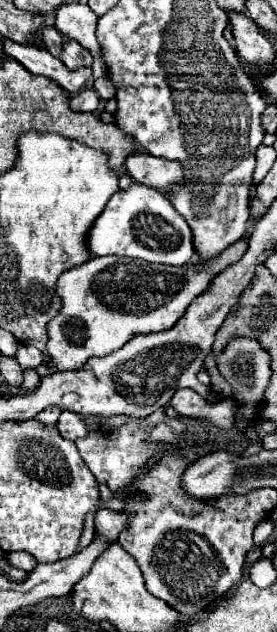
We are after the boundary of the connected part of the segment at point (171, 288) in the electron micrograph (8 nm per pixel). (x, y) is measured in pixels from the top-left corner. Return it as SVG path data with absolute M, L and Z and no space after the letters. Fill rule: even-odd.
M247 237L241 241L229 245L223 249L217 257L193 263L185 267L169 267L169 265L153 265L141 259L131 257L117 257L117 255L105 255L105 257L91 257L91 261L77 265L69 271L65 271L57 281L57 293L63 299L63 309L55 319L51 319L49 325L49 351L45 353L45 363L37 369L37 373L49 375L55 371L67 371L67 369L79 369L87 363L91 357L103 357L107 353L113 353L121 349L131 337L141 333L153 333L153 331L165 331L171 329L185 313L189 303L207 289L211 279L227 269L231 263L239 261L241 255L247 249Z

